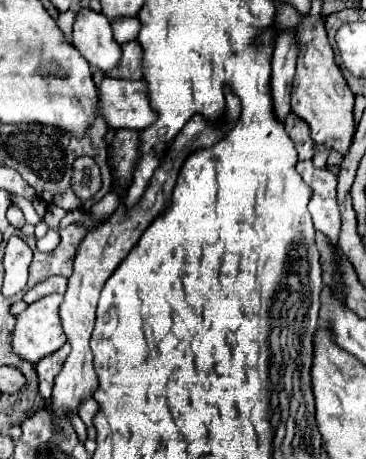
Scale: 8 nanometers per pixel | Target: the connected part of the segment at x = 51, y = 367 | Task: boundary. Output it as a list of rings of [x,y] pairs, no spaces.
[[[65,344],[61,350],[57,350],[55,354],[49,354],[47,358],[39,360],[37,366],[35,366],[37,376],[39,376],[39,392],[41,392],[41,396],[43,396],[45,400],[51,398],[55,376],[61,372],[63,362],[65,362],[65,358],[69,356],[69,350],[71,350],[71,346]]]

